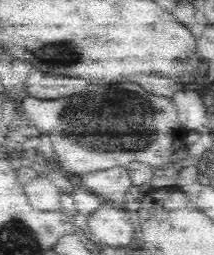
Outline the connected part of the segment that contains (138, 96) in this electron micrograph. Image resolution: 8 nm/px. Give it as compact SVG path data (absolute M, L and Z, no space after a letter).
M137 83L89 85L85 93L69 97L40 100L23 96L16 101L25 113L25 121L51 136L62 170L75 175L76 180L118 166L127 167L132 162L143 163L154 171L166 169L175 152L186 146L189 133L181 126L172 99L157 97Z

